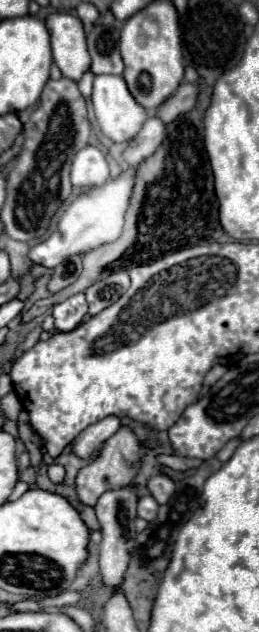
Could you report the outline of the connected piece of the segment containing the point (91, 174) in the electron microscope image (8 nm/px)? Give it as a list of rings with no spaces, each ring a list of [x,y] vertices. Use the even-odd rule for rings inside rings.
[[[86,145],[80,149],[72,163],[72,185],[80,189],[92,189],[96,185],[104,185],[110,177],[110,169],[104,153],[98,147]]]

